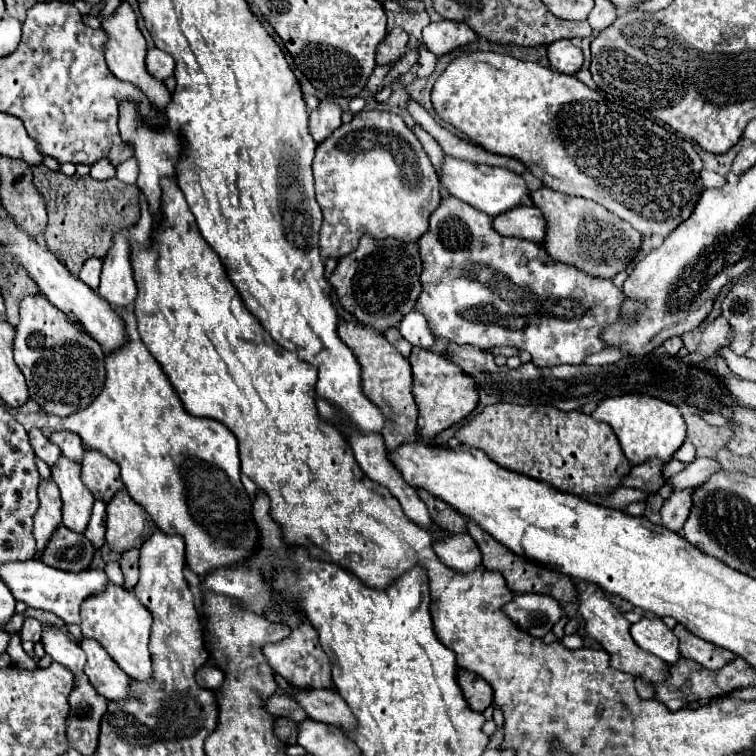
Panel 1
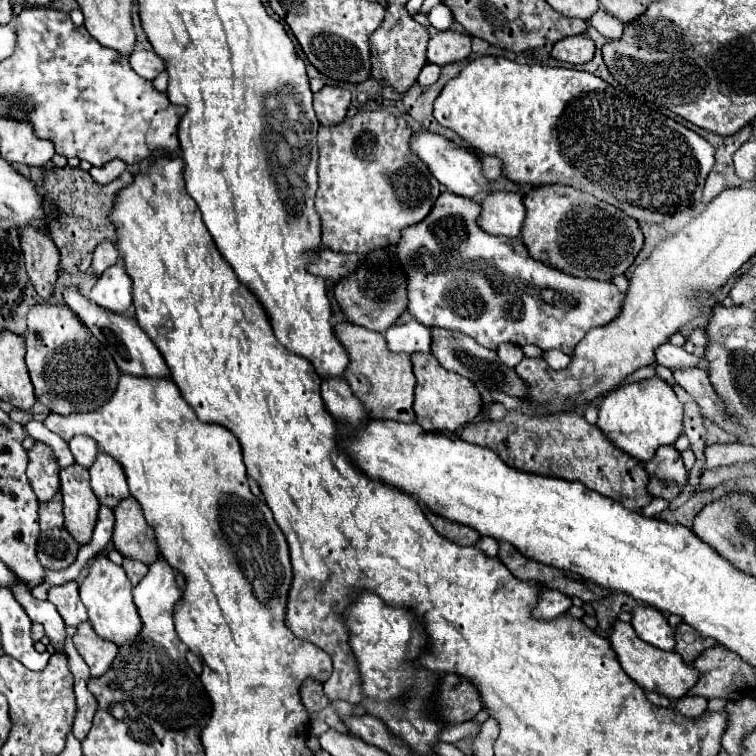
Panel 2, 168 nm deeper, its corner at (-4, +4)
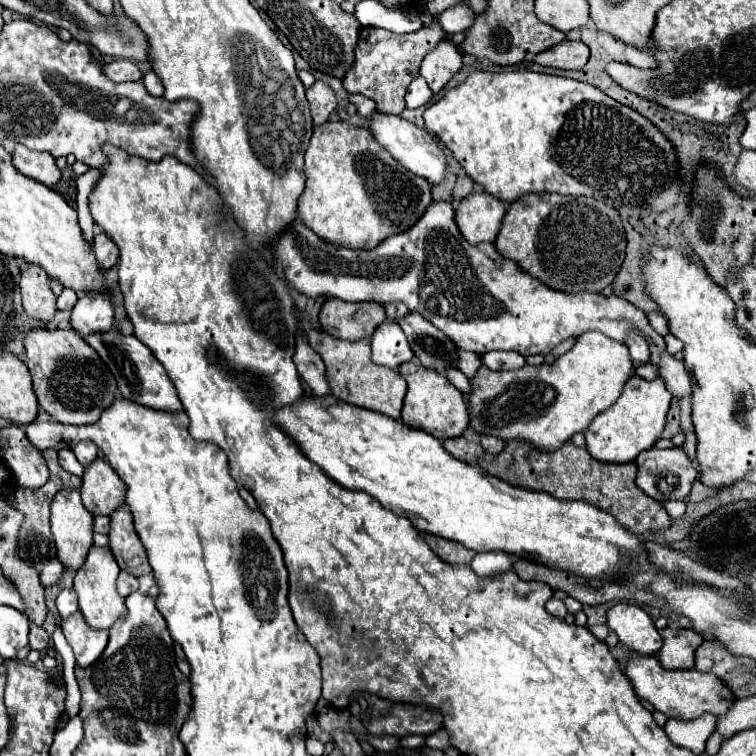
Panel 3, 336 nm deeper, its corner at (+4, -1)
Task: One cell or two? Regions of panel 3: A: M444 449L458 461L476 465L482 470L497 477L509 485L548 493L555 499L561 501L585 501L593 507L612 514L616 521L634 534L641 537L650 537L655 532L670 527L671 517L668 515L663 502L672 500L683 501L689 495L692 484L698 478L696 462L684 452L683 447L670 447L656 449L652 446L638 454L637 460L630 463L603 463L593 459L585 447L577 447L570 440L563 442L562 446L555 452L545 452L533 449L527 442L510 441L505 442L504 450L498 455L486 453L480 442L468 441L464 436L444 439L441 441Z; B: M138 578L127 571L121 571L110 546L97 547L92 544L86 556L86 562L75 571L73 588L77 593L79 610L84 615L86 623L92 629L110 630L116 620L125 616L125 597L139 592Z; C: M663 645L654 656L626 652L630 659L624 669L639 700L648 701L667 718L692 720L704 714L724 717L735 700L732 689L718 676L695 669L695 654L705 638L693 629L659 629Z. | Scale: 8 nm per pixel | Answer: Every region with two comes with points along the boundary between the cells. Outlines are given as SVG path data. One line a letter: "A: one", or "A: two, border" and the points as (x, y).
A: two, border (635, 461), (637, 466), (634, 479), (635, 484), (647, 494), (662, 502)
B: two, border (120, 569), (116, 580), (116, 590), (124, 598)
C: two, border (654, 655), (666, 669), (694, 668)

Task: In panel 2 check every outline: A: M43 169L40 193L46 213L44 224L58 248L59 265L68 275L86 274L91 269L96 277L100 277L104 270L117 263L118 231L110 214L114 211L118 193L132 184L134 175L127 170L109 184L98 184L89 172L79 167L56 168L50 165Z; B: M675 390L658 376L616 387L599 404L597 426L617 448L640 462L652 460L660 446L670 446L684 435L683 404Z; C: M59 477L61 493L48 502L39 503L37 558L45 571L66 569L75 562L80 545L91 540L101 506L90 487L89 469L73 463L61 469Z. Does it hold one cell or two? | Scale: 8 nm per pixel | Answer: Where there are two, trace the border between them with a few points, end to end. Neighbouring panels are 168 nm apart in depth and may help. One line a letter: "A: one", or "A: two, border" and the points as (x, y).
A: two, border (115, 246), (110, 242), (101, 242), (92, 252), (90, 268)
B: one
C: two, border (61, 493), (63, 525), (80, 544)

